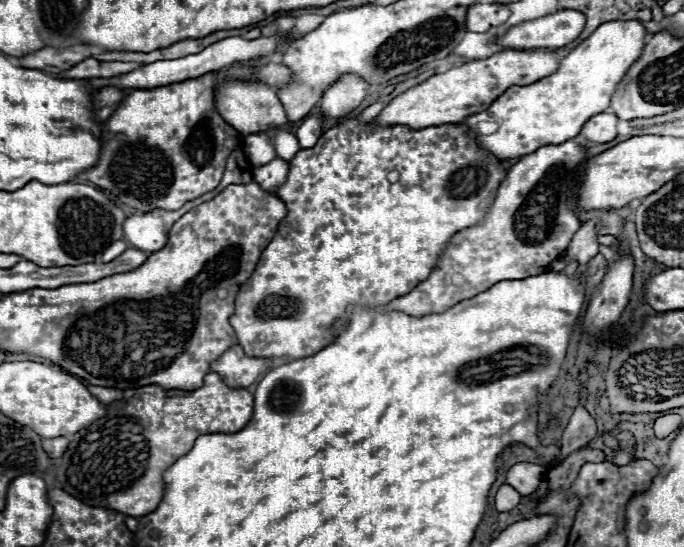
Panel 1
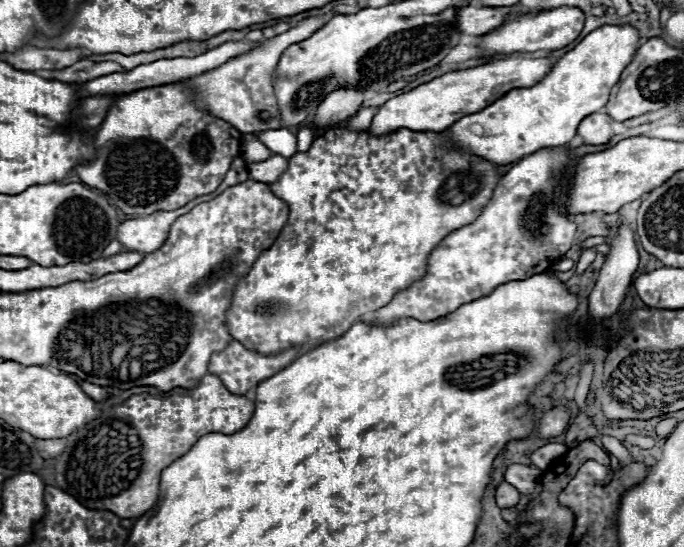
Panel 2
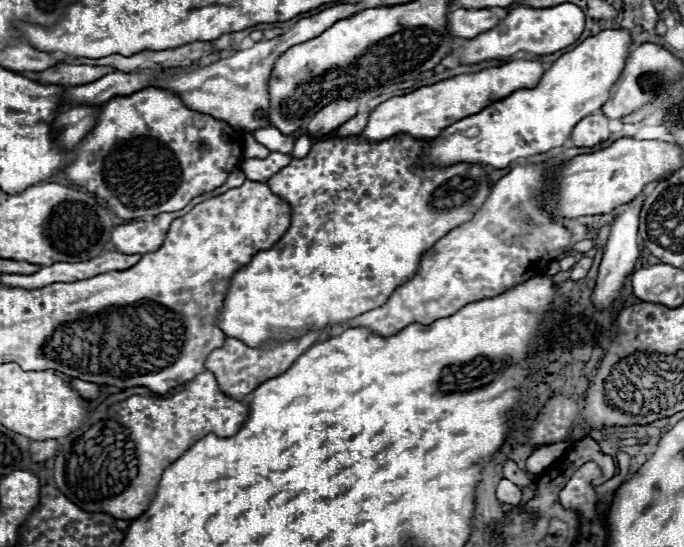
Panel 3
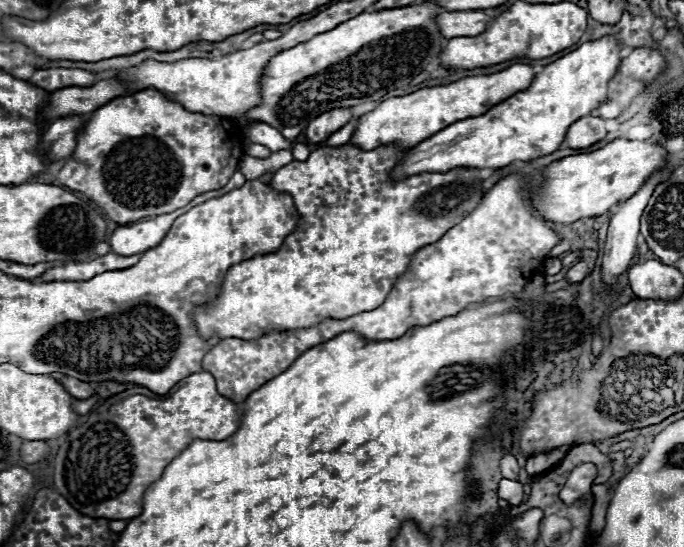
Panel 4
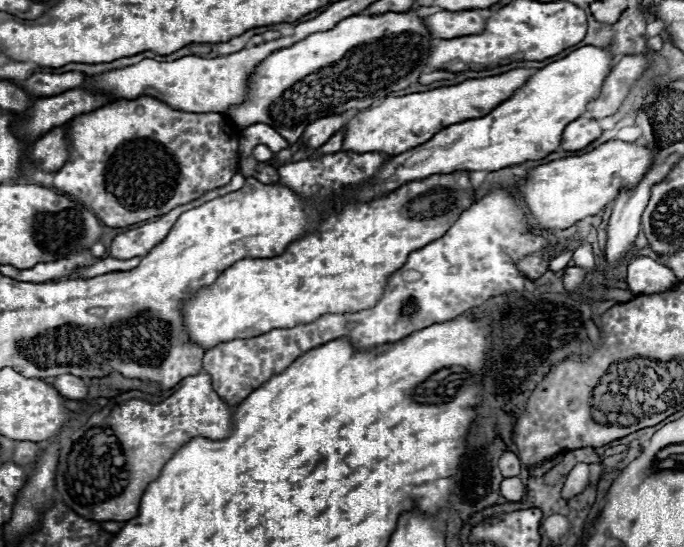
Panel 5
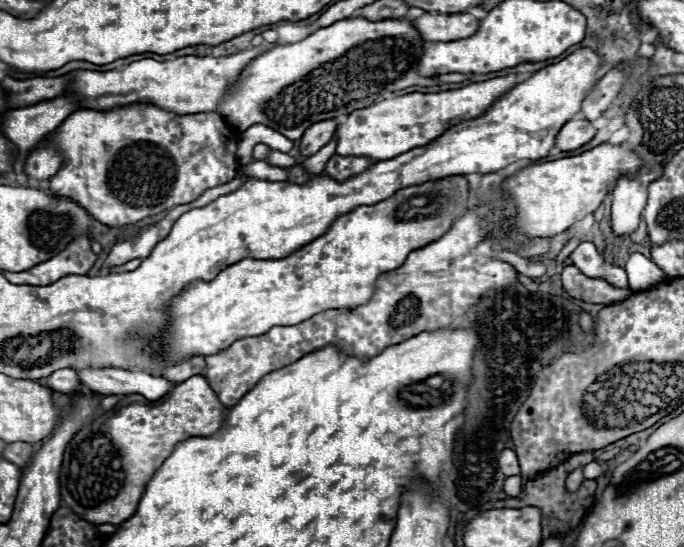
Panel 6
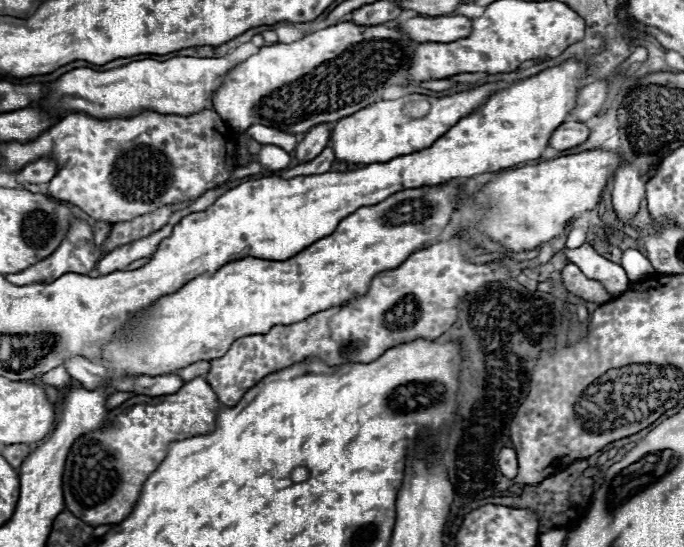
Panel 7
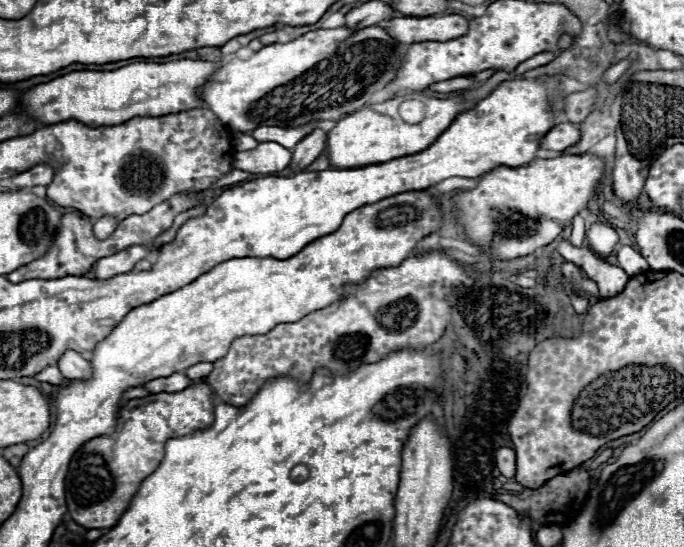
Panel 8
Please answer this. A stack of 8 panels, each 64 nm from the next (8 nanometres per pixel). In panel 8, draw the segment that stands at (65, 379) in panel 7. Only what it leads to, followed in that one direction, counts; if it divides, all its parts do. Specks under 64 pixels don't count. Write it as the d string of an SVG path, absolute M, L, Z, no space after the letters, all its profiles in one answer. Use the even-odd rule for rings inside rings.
M48 366L48 368L44 368L42 372L34 374L34 378L36 378L38 382L48 382L48 384L54 384L54 386L64 382L64 376L58 372L56 366Z

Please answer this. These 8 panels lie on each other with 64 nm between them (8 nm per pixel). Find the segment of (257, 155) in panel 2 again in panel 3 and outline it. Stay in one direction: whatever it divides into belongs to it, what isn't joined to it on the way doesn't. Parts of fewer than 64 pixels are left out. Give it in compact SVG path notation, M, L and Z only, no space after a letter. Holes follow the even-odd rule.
M252 134L244 136L244 158L266 158L270 150L254 140Z

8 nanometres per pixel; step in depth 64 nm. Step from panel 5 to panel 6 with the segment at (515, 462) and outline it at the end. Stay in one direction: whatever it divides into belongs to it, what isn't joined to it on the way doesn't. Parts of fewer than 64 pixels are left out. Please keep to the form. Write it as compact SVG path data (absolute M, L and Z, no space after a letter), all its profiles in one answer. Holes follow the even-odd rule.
M508 448L502 450L498 464L500 464L500 470L504 476L518 476L520 474L520 466L518 466L518 458L516 458L514 450L508 450Z

